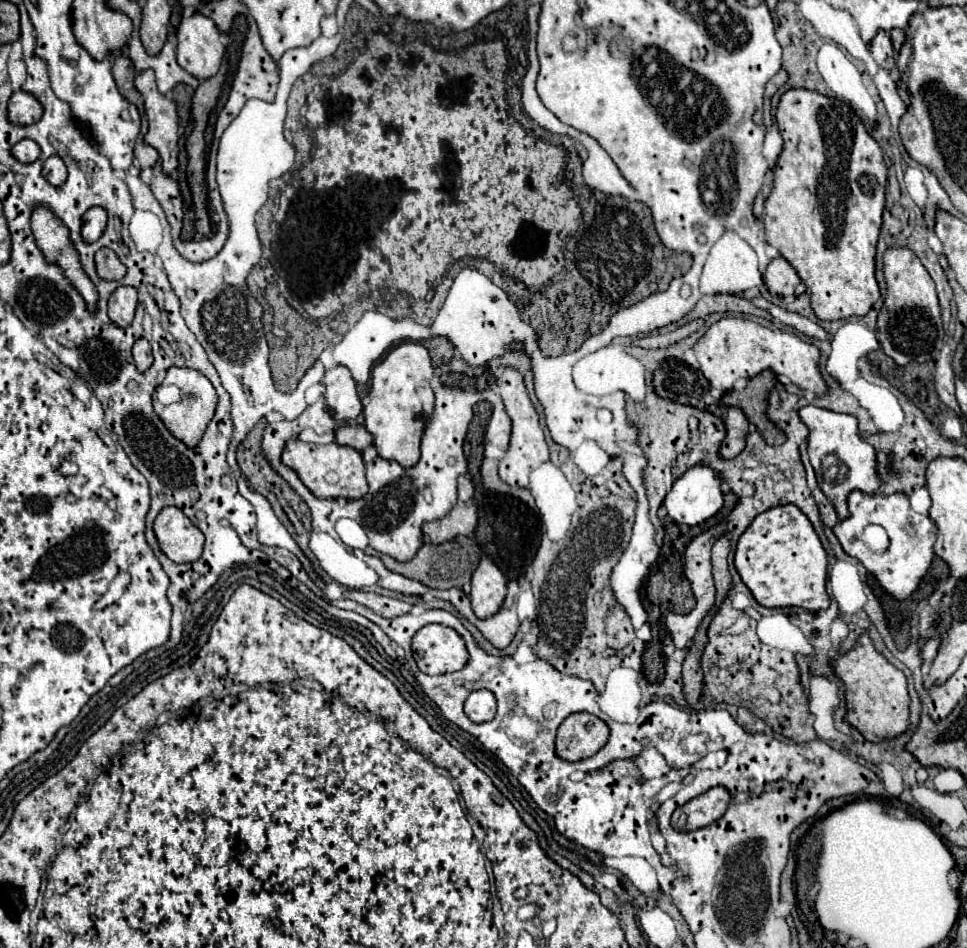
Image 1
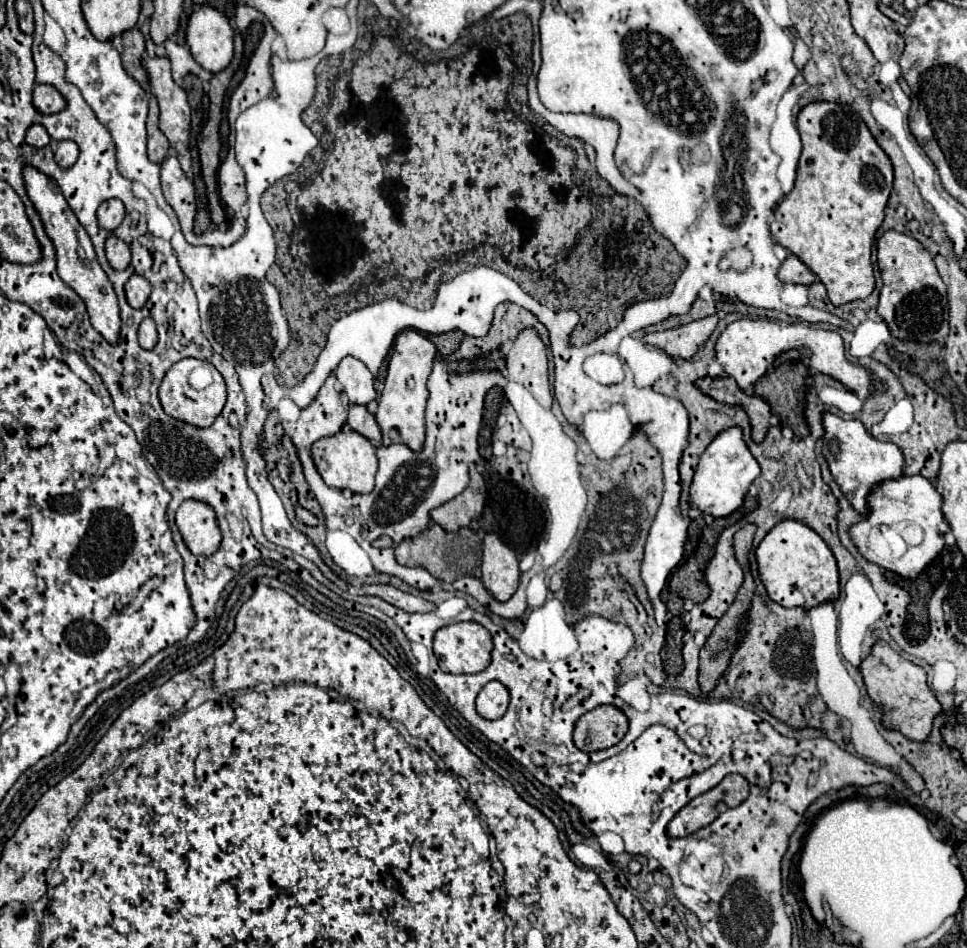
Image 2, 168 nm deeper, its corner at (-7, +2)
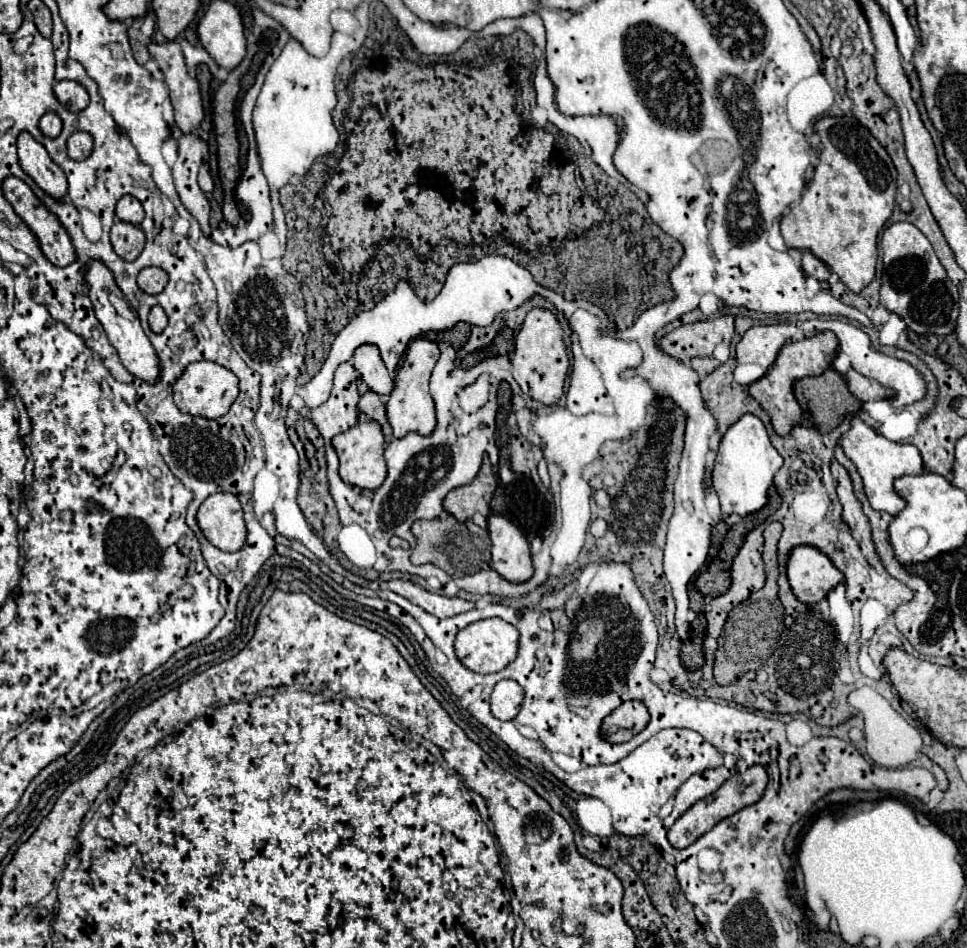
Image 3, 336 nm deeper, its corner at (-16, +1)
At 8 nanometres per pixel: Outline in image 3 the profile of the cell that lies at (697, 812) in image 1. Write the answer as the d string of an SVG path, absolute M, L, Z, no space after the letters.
M750 766L746 772L742 774L734 774L730 780L726 780L714 794L698 800L690 810L686 810L674 824L672 828L668 830L668 842L674 846L674 848L686 848L690 846L692 842L696 842L702 834L706 834L714 824L718 824L720 820L736 814L738 810L746 808L746 806L752 806L754 802L758 802L764 794L764 788L766 788L766 782L768 782L768 774L762 766Z

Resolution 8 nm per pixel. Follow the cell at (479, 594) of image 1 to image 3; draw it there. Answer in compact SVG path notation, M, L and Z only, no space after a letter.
M488 516L492 540L492 568L508 582L528 582L532 578L532 556L526 536L504 516Z

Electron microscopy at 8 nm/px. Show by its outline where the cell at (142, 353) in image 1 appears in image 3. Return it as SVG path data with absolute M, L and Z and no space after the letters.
M154 306L150 310L150 314L148 314L148 324L150 324L150 328L152 328L154 334L160 334L166 328L166 324L168 324L166 312L160 306Z

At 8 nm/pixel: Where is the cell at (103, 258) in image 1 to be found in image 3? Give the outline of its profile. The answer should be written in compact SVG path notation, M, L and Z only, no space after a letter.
M116 222L112 226L112 232L110 232L110 240L112 240L112 246L114 246L114 252L132 262L138 258L138 254L142 252L144 248L144 232L138 228L138 226L132 226L132 224L126 224L126 222Z

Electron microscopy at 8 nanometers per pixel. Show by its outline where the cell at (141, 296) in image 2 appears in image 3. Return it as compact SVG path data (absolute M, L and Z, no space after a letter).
M144 268L138 274L138 286L146 294L156 296L164 290L166 284L168 284L168 274L162 268Z

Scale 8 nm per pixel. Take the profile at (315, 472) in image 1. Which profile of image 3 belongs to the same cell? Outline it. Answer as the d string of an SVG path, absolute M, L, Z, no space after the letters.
M372 420L358 422L350 430L338 434L332 440L332 446L340 458L340 468L338 468L340 478L346 484L366 488L366 490L376 490L384 482L384 478L386 478L386 462L382 456L384 454L384 436L376 422L372 422Z

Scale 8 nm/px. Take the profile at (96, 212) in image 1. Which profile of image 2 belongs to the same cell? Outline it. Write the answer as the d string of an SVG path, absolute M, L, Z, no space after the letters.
M109 199L109 201L101 203L101 207L97 209L99 225L107 231L117 229L121 225L123 217L125 217L125 205L119 199Z

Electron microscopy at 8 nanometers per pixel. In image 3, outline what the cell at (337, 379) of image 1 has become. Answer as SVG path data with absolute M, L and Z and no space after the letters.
M368 344L360 346L354 352L352 360L354 360L356 372L360 374L360 380L368 386L368 390L372 390L372 392L376 392L380 396L392 392L392 388L394 388L392 376L388 374L376 346L368 346Z

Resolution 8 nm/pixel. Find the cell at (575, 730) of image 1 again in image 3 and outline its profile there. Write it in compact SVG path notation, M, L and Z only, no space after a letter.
M638 700L624 702L622 706L612 710L602 720L600 734L612 744L628 742L638 732L642 732L646 728L648 720L650 720L650 716L648 716L648 710L646 710L646 706L642 702L638 702Z

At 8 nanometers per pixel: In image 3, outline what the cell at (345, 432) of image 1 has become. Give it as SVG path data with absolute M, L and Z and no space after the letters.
M370 390L366 394L362 394L360 396L360 402L358 402L358 410L364 416L368 416L368 420L378 422L380 428L382 428L382 432L384 432L384 436L386 436L386 440L388 442L392 440L392 428L390 428L390 424L386 420L386 406L380 402L380 396L378 394L374 394Z

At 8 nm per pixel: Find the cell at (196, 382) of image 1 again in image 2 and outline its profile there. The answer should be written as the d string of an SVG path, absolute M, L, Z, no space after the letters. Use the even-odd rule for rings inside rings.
M187 357L187 359L177 361L165 373L165 377L163 377L161 385L159 385L159 399L161 399L161 405L163 405L163 409L165 409L167 415L171 415L175 419L181 419L181 421L187 421L187 423L191 423L195 427L209 427L215 421L215 417L221 413L221 409L225 405L225 399L227 399L227 391L225 391L225 381L223 381L221 373L209 361L201 361L201 359ZM199 365L211 369L211 373L213 373L213 383L207 389L201 389L201 391L193 389L189 385L189 381L187 381L189 379L189 373L195 367L199 367Z

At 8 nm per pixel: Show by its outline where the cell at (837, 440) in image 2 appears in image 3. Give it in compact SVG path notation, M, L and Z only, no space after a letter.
M854 416L850 420L850 428L848 432L842 434L840 438L840 446L844 450L844 454L852 460L852 464L856 466L858 474L862 476L864 482L864 492L868 496L868 502L874 510L880 512L888 512L888 514L898 514L906 504L904 500L894 492L892 482L898 476L904 474L922 474L924 466L922 466L922 456L918 452L918 448L914 444L908 442L890 442L884 436L880 436L876 430L872 430L870 426L866 426L858 416Z

